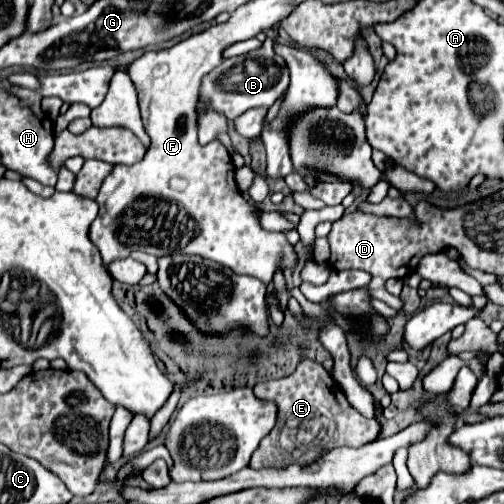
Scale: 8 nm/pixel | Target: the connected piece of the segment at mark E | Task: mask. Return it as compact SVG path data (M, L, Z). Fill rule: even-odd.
M304 358L300 366L286 378L280 380L264 380L254 386L254 394L262 400L276 400L280 414L276 428L260 442L256 452L252 454L250 466L252 468L284 468L288 464L308 464L308 460L316 460L320 452L328 452L328 448L336 446L364 446L366 442L374 442L376 434L380 432L380 424L376 418L364 418L356 408L352 408L342 392L342 388L336 384L336 380L322 368L322 364L312 362Z

